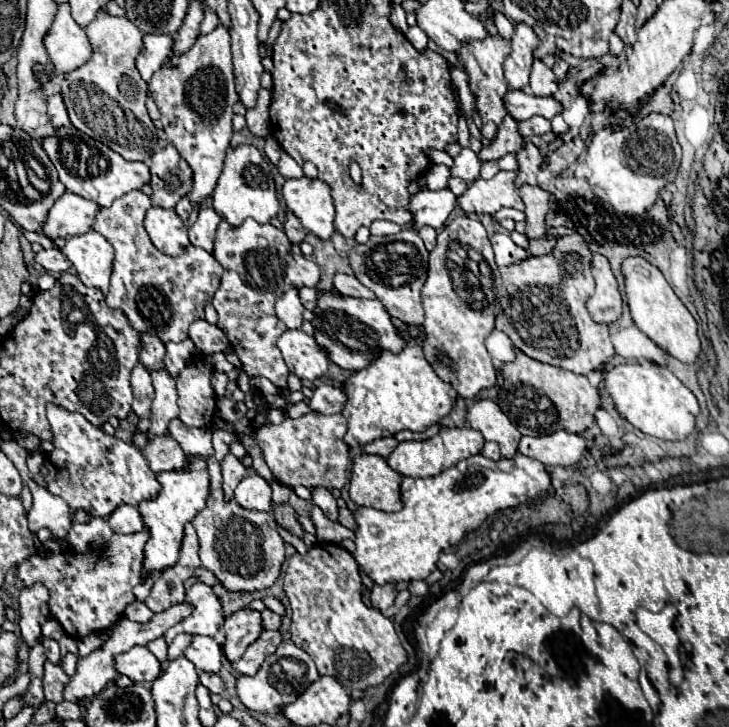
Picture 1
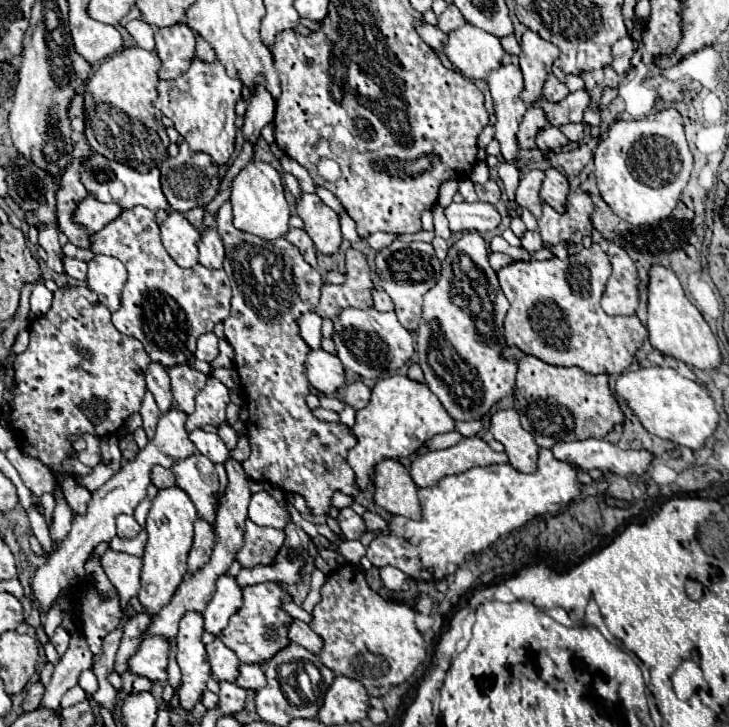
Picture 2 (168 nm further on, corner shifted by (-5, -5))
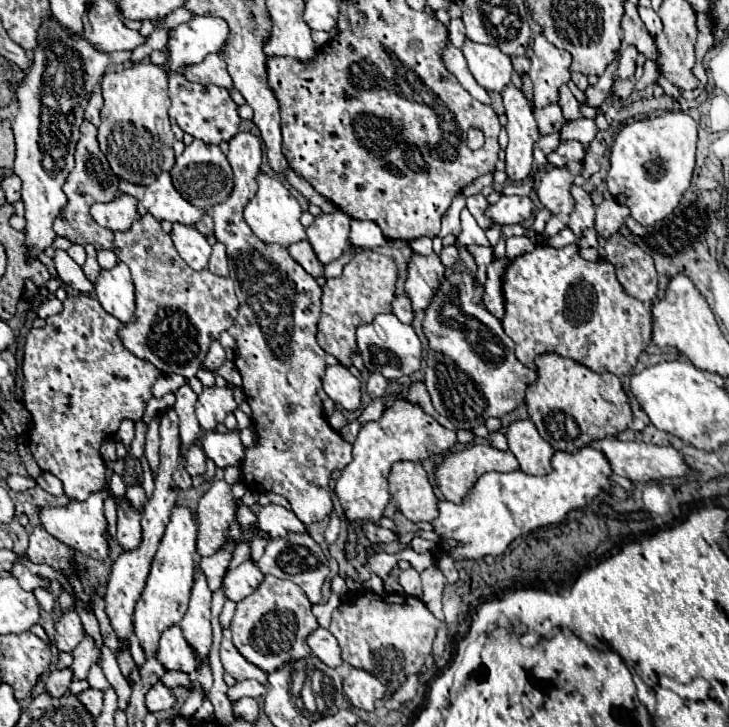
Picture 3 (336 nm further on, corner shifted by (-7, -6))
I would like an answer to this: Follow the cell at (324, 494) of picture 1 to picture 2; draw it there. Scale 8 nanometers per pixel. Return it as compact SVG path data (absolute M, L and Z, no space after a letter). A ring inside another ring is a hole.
M340 508L336 520L338 520L338 524L340 524L342 534L344 534L348 540L358 540L358 538L366 532L366 526L364 526L362 518L360 518L352 508Z

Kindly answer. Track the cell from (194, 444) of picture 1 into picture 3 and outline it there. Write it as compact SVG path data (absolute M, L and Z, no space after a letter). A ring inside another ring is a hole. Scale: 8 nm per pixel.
M210 431L202 439L202 449L206 457L210 457L220 469L224 467L240 467L246 455L246 447L242 445L238 433L218 433Z

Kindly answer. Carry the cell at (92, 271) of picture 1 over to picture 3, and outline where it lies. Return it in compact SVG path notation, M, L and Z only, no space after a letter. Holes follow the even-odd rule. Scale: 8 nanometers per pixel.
M120 261L114 269L102 271L96 281L96 295L106 313L114 315L122 323L134 321L134 283L130 269Z

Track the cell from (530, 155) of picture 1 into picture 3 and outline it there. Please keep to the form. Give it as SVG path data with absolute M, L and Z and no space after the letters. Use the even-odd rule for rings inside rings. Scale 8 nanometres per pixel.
M574 185L574 199L576 199L576 207L574 211L570 213L570 221L568 221L568 227L578 235L578 237L584 237L584 229L590 229L594 227L594 219L596 219L596 205L592 203L590 195Z

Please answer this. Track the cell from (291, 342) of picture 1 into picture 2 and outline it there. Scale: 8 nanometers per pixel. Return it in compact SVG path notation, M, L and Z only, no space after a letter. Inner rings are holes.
M310 350L306 358L306 376L308 382L328 394L334 394L344 386L344 366L336 354L330 354L326 350Z

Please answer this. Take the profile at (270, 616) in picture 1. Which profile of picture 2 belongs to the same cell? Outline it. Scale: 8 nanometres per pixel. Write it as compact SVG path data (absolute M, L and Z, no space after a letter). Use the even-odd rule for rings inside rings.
M294 620L294 622L290 624L290 628L288 628L288 638L290 638L292 642L300 644L302 648L306 648L306 650L312 652L312 654L318 654L318 652L320 652L322 642L320 642L320 638L308 628L306 622Z

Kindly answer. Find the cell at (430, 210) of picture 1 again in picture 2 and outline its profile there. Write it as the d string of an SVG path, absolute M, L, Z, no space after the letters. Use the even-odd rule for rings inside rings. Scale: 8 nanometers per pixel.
M452 202L446 208L446 218L450 222L452 232L464 232L464 230L476 230L476 232L488 232L496 230L500 224L500 214L492 204L486 202Z

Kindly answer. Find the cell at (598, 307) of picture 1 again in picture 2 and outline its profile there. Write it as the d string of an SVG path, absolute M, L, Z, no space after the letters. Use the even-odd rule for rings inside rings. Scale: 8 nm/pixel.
M616 244L606 246L612 276L602 294L602 310L610 316L632 316L638 306L638 278L630 256Z

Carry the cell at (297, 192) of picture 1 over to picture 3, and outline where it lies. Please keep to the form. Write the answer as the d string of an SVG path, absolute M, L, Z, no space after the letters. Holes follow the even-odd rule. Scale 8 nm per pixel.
M336 211L330 215L322 213L314 219L314 225L306 229L308 241L322 265L336 261L348 247L350 221L352 221L352 217L348 217L342 211Z

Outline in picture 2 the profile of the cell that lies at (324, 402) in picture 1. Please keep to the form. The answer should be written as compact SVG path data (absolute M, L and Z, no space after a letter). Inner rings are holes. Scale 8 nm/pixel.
M354 382L342 388L342 402L354 410L364 408L368 404L368 398L370 398L370 388L362 382Z

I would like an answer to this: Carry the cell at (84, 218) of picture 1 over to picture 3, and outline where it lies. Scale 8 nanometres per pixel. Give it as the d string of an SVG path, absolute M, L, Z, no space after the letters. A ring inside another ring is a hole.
M120 195L114 203L96 203L90 209L94 221L102 227L110 227L112 231L128 231L134 221L142 215L138 213L138 199L130 195Z

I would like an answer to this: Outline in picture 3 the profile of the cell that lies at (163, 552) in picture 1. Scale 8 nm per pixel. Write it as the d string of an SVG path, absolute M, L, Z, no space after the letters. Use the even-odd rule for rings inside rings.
M176 505L166 525L164 537L158 545L158 551L152 561L152 569L146 581L146 589L138 601L134 613L134 633L140 639L140 645L146 655L154 655L158 649L158 641L164 629L180 623L186 613L190 589L194 583L194 557L196 557L196 519L190 509Z

